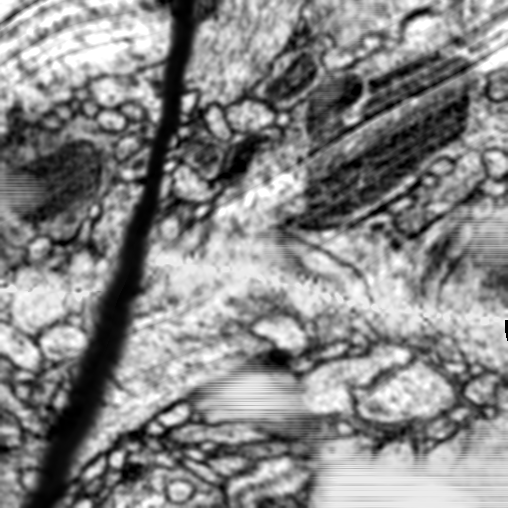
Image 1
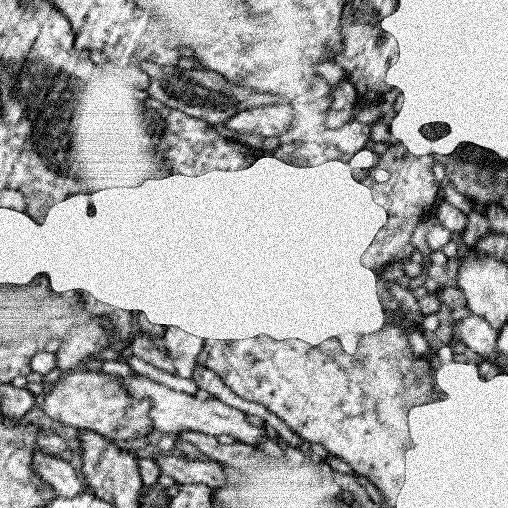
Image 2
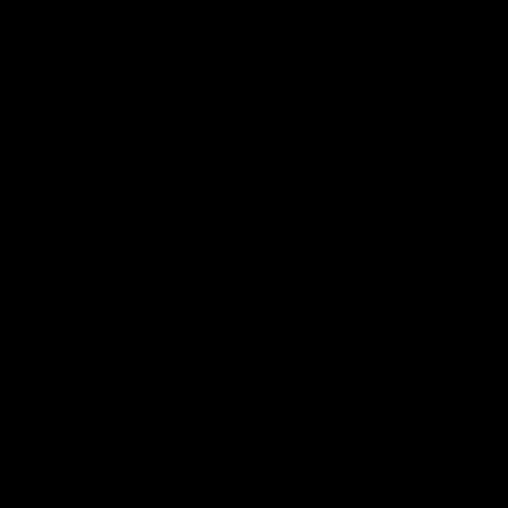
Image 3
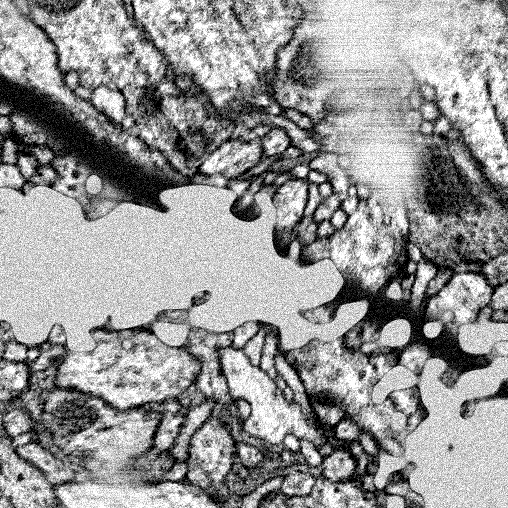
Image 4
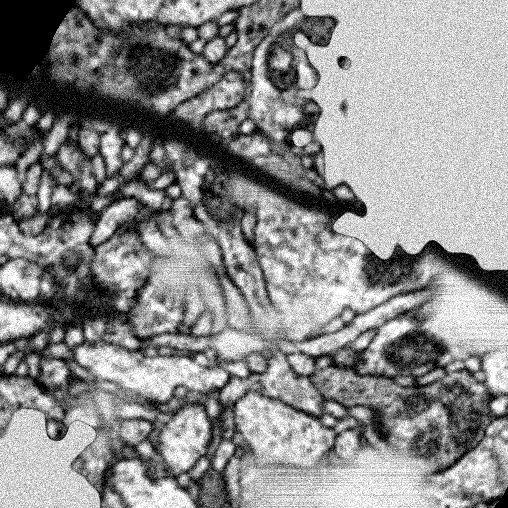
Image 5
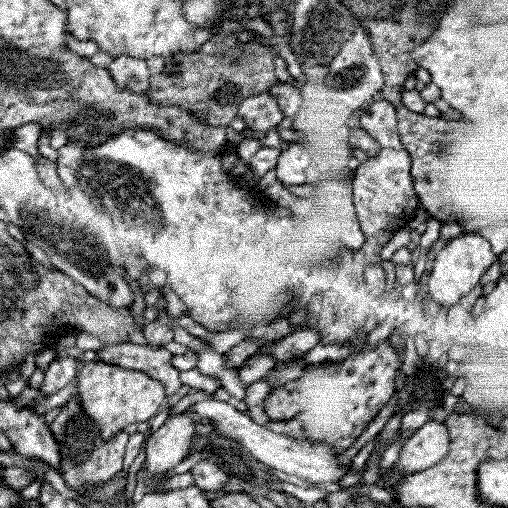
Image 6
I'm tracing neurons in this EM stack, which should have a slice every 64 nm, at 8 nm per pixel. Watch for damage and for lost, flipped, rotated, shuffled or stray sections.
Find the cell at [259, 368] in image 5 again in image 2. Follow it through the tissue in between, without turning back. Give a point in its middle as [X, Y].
[147, 351]

